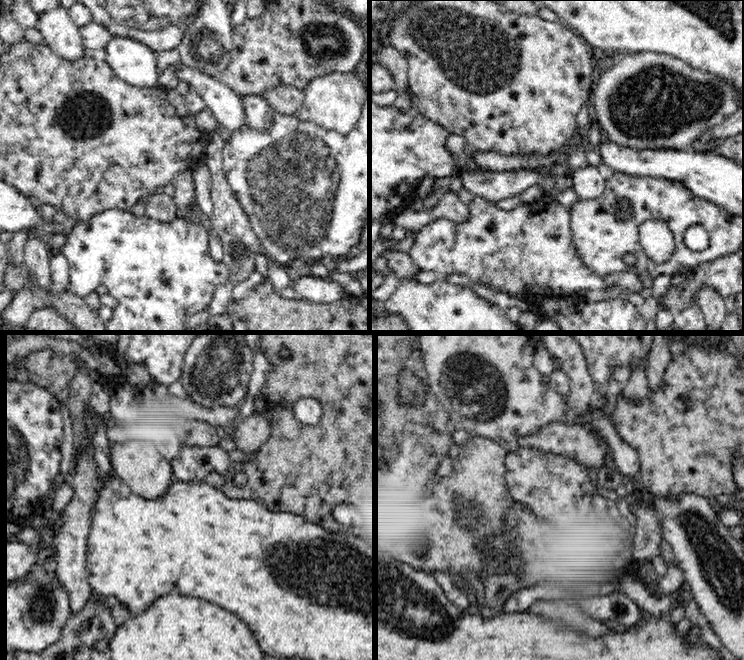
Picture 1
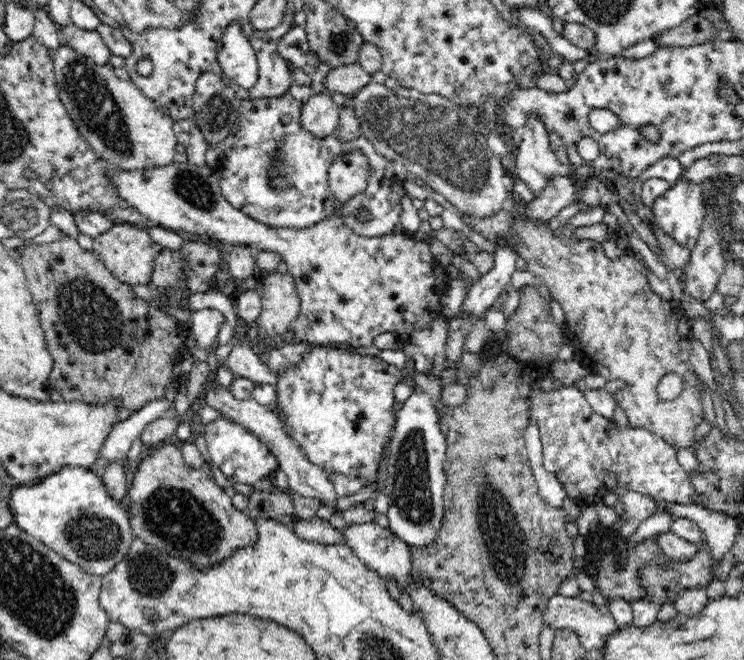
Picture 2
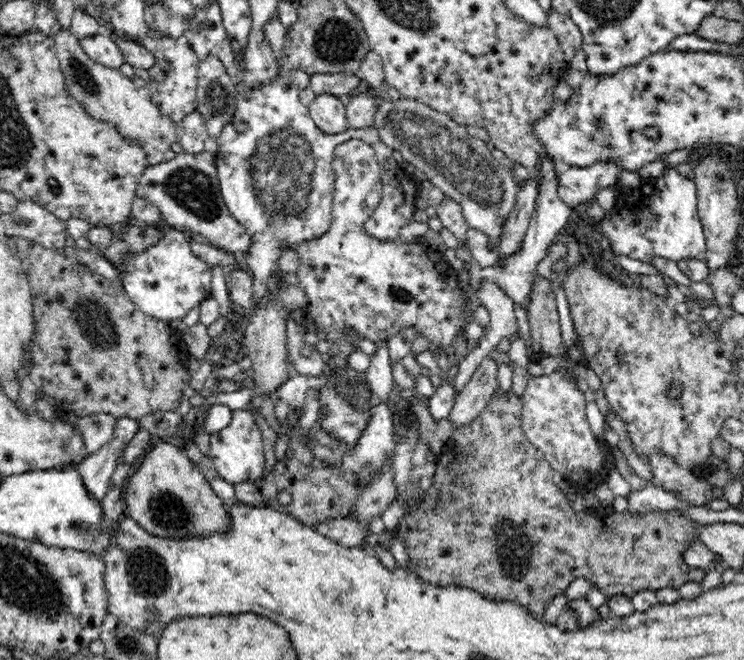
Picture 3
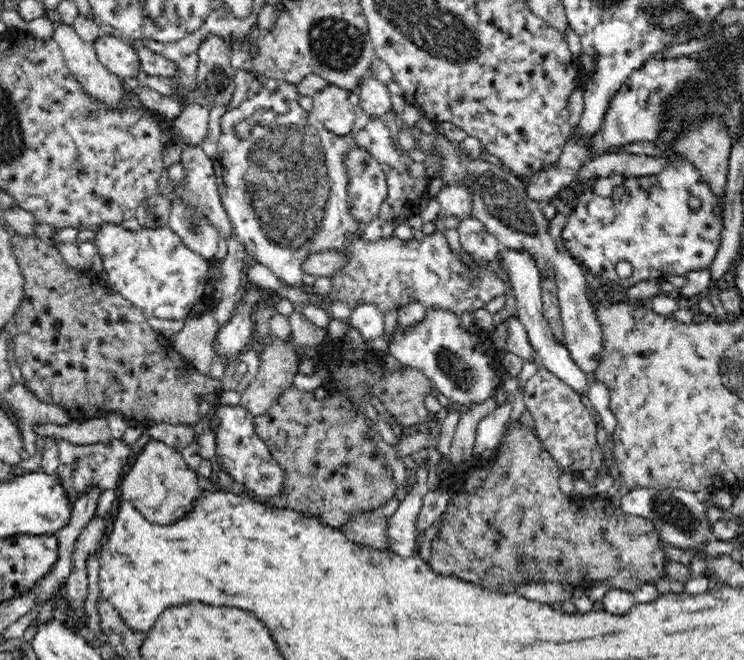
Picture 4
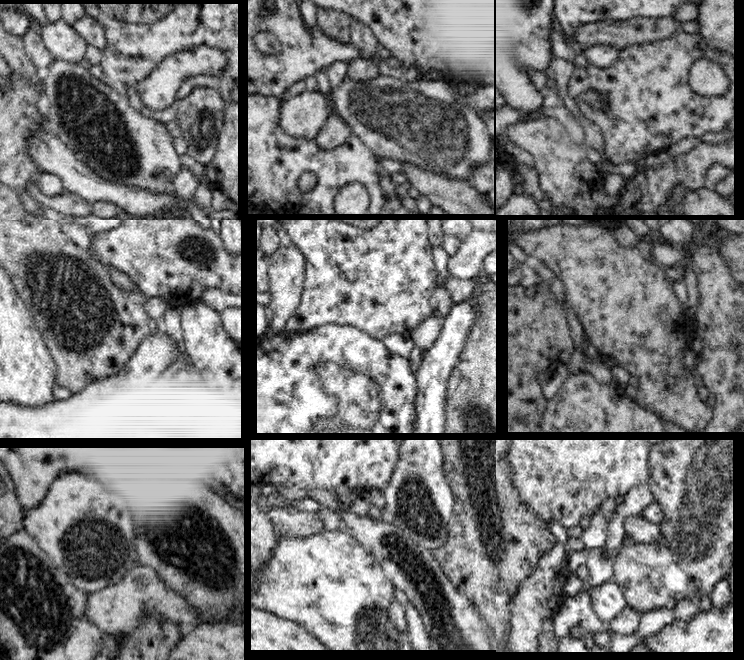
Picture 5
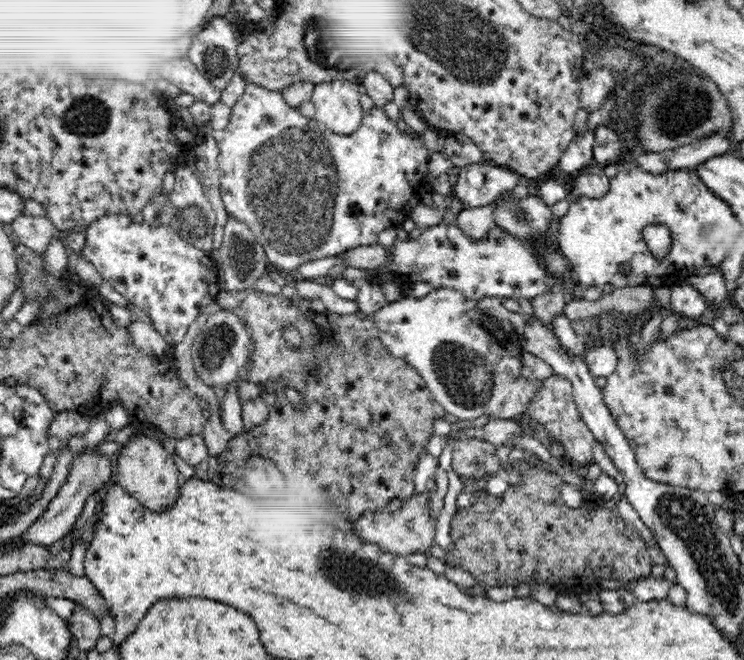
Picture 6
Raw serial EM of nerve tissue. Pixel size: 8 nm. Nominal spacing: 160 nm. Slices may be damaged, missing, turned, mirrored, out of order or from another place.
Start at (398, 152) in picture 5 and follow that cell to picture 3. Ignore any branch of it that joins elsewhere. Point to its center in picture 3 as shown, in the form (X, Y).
(442, 151)

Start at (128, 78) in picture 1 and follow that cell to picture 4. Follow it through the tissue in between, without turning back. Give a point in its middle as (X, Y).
(117, 54)

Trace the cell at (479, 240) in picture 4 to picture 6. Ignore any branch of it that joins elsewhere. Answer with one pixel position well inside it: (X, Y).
(475, 222)

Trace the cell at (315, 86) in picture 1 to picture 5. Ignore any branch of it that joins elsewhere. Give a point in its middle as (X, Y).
(303, 117)

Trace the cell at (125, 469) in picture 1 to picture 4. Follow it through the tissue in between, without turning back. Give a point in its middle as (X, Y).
(161, 486)

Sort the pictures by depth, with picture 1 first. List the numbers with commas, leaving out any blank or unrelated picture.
1, 6, 4, 3, 2, 5

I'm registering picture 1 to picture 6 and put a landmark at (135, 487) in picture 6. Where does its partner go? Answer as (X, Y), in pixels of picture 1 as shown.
(142, 492)

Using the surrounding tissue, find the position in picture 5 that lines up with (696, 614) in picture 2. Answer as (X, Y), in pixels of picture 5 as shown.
(684, 606)

